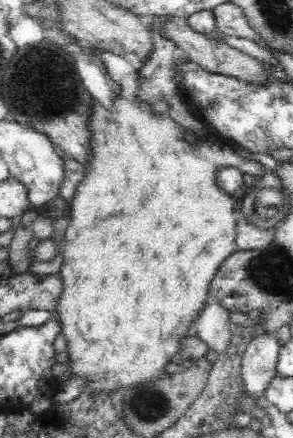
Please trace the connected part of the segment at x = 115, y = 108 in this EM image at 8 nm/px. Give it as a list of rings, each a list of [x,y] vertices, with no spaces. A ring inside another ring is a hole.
[[[147,16],[140,17],[145,23],[147,29],[151,32],[153,42],[152,52],[149,54],[148,61],[137,72],[138,90],[136,95],[146,102],[146,105],[151,106],[157,101],[166,101],[170,106],[170,113],[166,116],[154,116],[148,110],[142,110],[142,104],[138,100],[130,102],[124,100],[122,96],[118,96],[112,102],[112,110],[104,110],[100,108],[100,104],[96,102],[92,108],[92,118],[88,126],[92,128],[92,156],[90,156],[90,164],[88,164],[88,172],[85,172],[82,182],[79,183],[75,190],[74,198],[70,201],[70,221],[66,229],[64,239],[60,242],[62,254],[62,264],[60,267],[59,278],[61,279],[61,294],[56,302],[55,316],[61,322],[61,333],[66,339],[66,352],[68,356],[67,366],[72,377],[80,377],[84,381],[84,390],[82,394],[98,395],[100,391],[118,391],[124,387],[136,386],[142,383],[158,381],[161,377],[166,376],[165,367],[172,362],[174,355],[180,351],[180,344],[188,338],[186,333],[190,327],[194,327],[194,322],[199,315],[199,312],[206,306],[210,298],[209,290],[212,279],[218,272],[219,266],[233,253],[237,251],[235,236],[236,236],[236,205],[237,200],[228,194],[225,194],[221,187],[217,186],[217,170],[218,166],[231,166],[238,169],[242,174],[252,174],[256,178],[266,174],[269,168],[258,161],[252,161],[240,157],[234,153],[235,148],[224,148],[224,152],[220,154],[210,154],[210,146],[192,146],[186,140],[182,140],[184,130],[190,130],[201,136],[205,132],[206,126],[201,123],[198,118],[192,116],[187,106],[182,102],[177,95],[177,86],[173,80],[174,61],[177,57],[177,50],[174,48],[174,43],[162,37],[156,28],[160,24],[164,24],[164,20],[168,17],[162,16]]]

